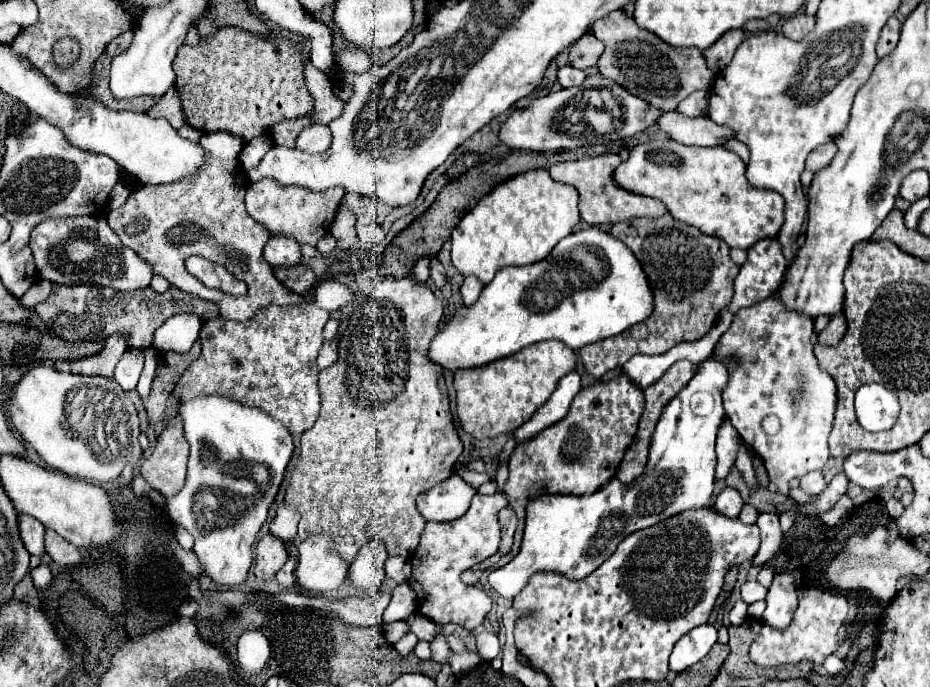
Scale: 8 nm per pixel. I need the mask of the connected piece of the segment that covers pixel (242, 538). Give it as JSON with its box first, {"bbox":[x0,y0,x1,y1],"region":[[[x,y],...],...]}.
{"bbox":[166,395,292,585],"region":[[[222,395],[184,401],[178,407],[178,415],[184,425],[186,441],[190,443],[190,461],[186,485],[180,493],[166,499],[168,515],[194,537],[192,549],[198,555],[206,575],[220,585],[238,585],[246,579],[246,573],[252,565],[252,543],[266,521],[268,507],[278,493],[284,469],[292,457],[292,435],[280,421],[268,417],[262,409],[236,403],[234,399]]]}

